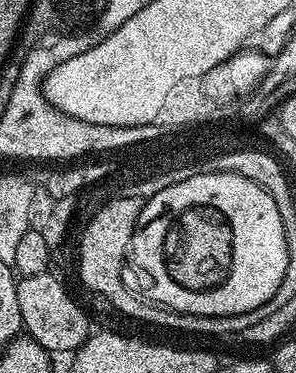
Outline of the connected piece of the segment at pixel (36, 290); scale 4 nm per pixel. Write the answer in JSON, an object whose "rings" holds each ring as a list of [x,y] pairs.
{"rings":[[[53,272],[21,278],[17,282],[17,294],[24,333],[45,351],[54,355],[68,355],[77,351],[89,337],[91,327],[88,316],[81,311],[80,304],[69,295],[68,288],[53,275]]]}

